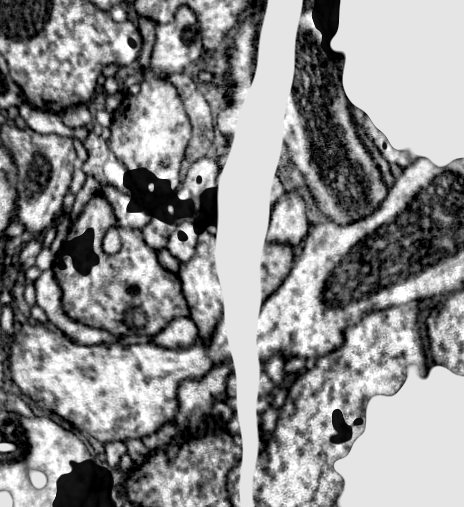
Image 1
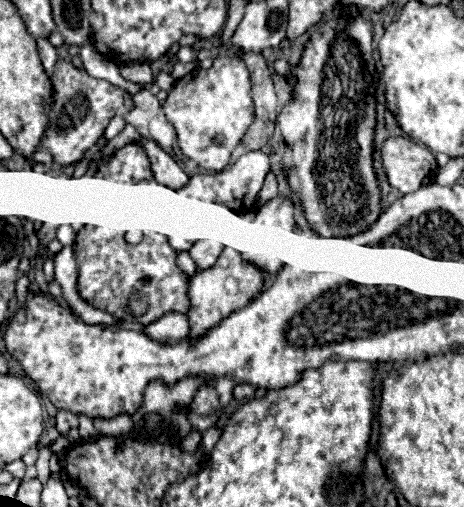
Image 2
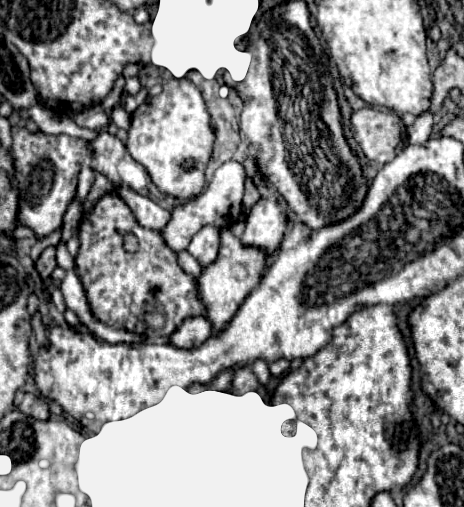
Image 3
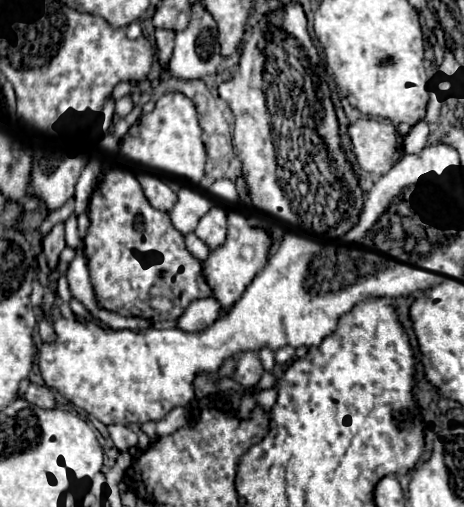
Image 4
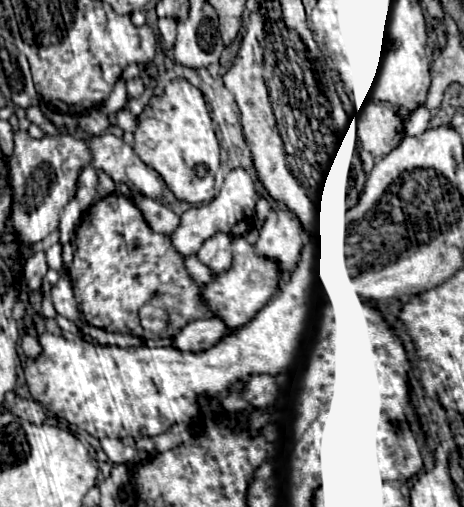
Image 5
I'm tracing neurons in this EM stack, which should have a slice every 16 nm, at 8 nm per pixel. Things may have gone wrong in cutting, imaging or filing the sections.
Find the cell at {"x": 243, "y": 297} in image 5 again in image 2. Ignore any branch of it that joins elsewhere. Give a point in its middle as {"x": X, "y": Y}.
{"x": 212, "y": 295}

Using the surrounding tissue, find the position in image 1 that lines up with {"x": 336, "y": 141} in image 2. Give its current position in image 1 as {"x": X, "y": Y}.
{"x": 322, "y": 129}

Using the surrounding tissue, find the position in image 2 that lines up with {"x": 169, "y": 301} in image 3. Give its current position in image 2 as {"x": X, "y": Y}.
{"x": 156, "y": 292}

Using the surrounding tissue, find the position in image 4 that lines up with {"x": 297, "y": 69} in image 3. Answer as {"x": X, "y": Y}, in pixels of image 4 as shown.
{"x": 292, "y": 81}

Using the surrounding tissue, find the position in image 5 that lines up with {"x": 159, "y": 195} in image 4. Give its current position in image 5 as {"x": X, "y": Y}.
{"x": 161, "y": 219}

